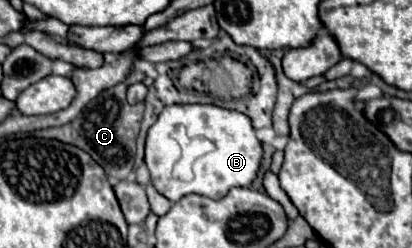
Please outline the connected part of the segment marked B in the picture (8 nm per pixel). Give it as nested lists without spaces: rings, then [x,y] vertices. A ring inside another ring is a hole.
[[[177,104],[167,106],[157,122],[147,132],[145,142],[145,164],[151,174],[151,184],[159,194],[163,194],[167,200],[177,202],[179,198],[187,194],[203,194],[213,200],[223,198],[231,188],[235,186],[249,186],[259,170],[259,162],[263,156],[261,142],[255,138],[255,130],[249,122],[249,118],[241,112],[225,110],[211,104]],[[179,126],[179,132],[183,132],[185,148],[191,148],[193,138],[205,138],[213,144],[213,150],[205,150],[195,154],[193,150],[185,150],[185,166],[183,172],[175,172],[177,162],[181,158],[181,144],[173,138],[175,128]]]

